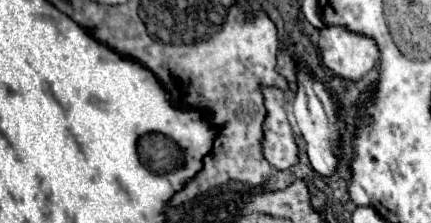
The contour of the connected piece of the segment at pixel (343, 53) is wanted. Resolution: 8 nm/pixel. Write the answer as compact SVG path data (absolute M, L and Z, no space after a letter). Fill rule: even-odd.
M326 26L320 30L318 50L322 64L344 80L364 78L378 60L376 42L346 32L340 26Z

